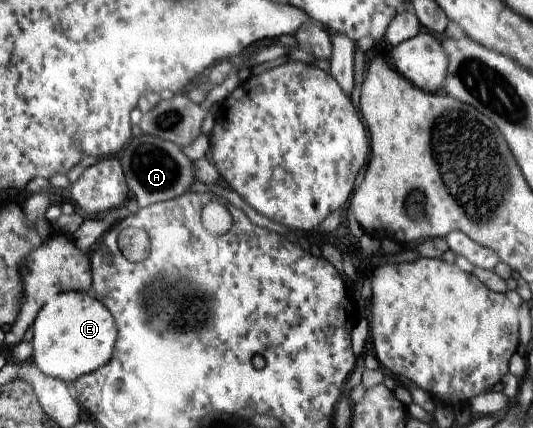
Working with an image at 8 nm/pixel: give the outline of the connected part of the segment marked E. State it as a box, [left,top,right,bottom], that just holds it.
[31,290,118,384]

